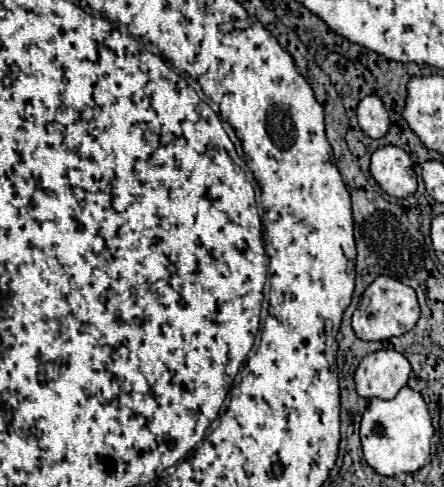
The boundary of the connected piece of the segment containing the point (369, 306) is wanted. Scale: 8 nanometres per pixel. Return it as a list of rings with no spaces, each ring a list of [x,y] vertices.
[[[378,276],[362,294],[358,308],[352,316],[352,330],[360,340],[390,340],[412,330],[420,318],[420,306],[416,292],[410,286],[404,286],[396,278]]]

